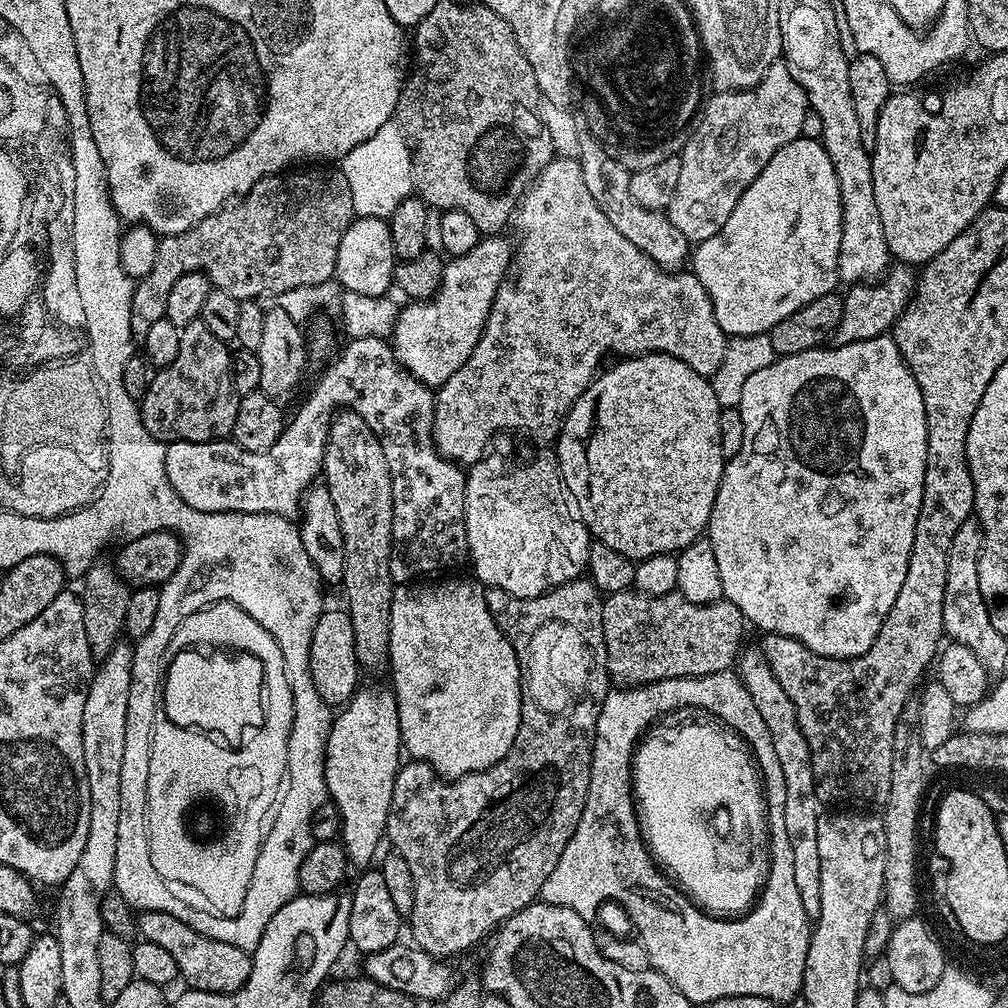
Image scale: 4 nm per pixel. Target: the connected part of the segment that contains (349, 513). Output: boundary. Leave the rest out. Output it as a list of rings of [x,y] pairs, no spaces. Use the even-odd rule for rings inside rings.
[[[340,410],[333,415],[326,438],[322,480],[328,485],[330,498],[334,502],[334,510],[338,510],[338,526],[342,530],[342,554],[344,555],[342,589],[344,588],[344,596],[348,599],[346,611],[354,626],[356,658],[365,669],[376,668],[380,663],[383,665],[387,661],[390,646],[390,606],[394,587],[390,574],[394,498],[386,454],[374,430],[370,430],[368,423],[358,413]]]

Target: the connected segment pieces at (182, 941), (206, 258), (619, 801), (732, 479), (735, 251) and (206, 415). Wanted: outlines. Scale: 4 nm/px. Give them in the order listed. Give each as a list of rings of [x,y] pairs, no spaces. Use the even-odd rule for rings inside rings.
[[[162,910],[140,912],[136,917],[136,931],[140,940],[155,942],[174,957],[180,971],[179,979],[185,980],[188,983],[185,985],[191,991],[230,994],[237,992],[246,978],[250,978],[252,958],[245,949],[230,946],[230,942],[218,942],[218,938],[198,934],[198,930],[186,926],[186,922],[174,918],[174,914],[166,914]]]
[[[336,166],[301,168],[304,168],[301,172],[285,170],[275,176],[263,176],[261,180],[254,182],[246,195],[202,218],[194,226],[190,226],[190,230],[159,237],[150,274],[139,277],[132,290],[130,314],[133,337],[144,337],[146,330],[150,330],[154,322],[164,319],[166,294],[170,294],[174,282],[178,282],[182,274],[201,272],[213,288],[234,294],[238,301],[262,298],[266,292],[277,294],[302,286],[318,286],[335,277],[338,246],[342,242],[342,234],[346,234],[354,219],[354,198],[350,194],[350,182],[346,182],[343,171]]]
[[[735,671],[686,678],[666,678],[653,684],[616,686],[609,691],[607,698],[602,702],[602,710],[598,714],[596,723],[596,737],[592,747],[592,765],[590,766],[590,786],[586,794],[586,806],[582,810],[582,818],[570,842],[566,842],[566,850],[562,850],[562,858],[558,858],[558,866],[554,866],[554,874],[550,874],[550,878],[546,878],[546,882],[540,887],[539,899],[546,904],[566,906],[574,910],[574,914],[578,914],[587,921],[593,919],[592,915],[595,914],[596,907],[603,900],[617,900],[628,911],[628,916],[636,927],[635,935],[644,945],[649,965],[664,975],[675,988],[682,990],[682,994],[686,994],[686,998],[694,1006],[703,1006],[706,1002],[714,1002],[718,998],[727,996],[761,996],[767,1000],[779,1002],[779,1000],[792,1000],[795,996],[797,999],[801,995],[810,939],[810,918],[806,910],[802,908],[802,897],[798,894],[797,883],[794,882],[794,852],[790,850],[790,838],[786,836],[786,778],[782,774],[782,765],[778,762],[774,741],[770,738],[770,730],[766,730],[766,722],[762,719],[762,714],[758,714],[758,709],[754,706],[754,698],[750,698],[750,690],[746,690],[746,686]],[[647,723],[648,728],[642,730],[638,746],[634,748],[632,756],[628,756],[628,748],[632,748],[632,739],[636,737],[636,732],[640,732],[640,728],[644,728],[644,724]],[[696,758],[706,758],[706,762],[722,762],[722,778],[726,778],[726,784],[734,784],[734,792],[724,792],[722,796],[724,800],[718,802],[724,807],[726,817],[728,816],[728,828],[723,829],[724,848],[728,840],[740,840],[740,844],[748,844],[748,848],[752,848],[752,844],[760,844],[756,836],[775,836],[776,872],[772,872],[772,885],[768,887],[768,896],[764,896],[764,904],[760,904],[760,912],[756,912],[752,920],[744,920],[744,924],[712,924],[712,920],[704,920],[704,916],[696,916],[696,912],[692,912],[692,908],[688,908],[688,904],[684,904],[684,900],[680,900],[680,896],[676,896],[676,892],[672,892],[672,888],[668,888],[668,884],[664,884],[664,880],[660,880],[660,876],[652,872],[652,864],[648,864],[648,856],[644,856],[644,848],[640,848],[640,840],[642,840],[642,846],[646,846],[648,852],[652,854],[652,860],[656,862],[658,872],[660,872],[660,848],[668,848],[668,844],[692,844],[692,848],[699,848],[696,844]]]
[[[885,334],[867,340],[866,342],[850,342],[849,344],[836,344],[835,346],[825,346],[806,350],[802,354],[790,354],[777,358],[772,365],[763,367],[762,370],[755,371],[750,378],[743,383],[742,400],[739,404],[742,414],[742,450],[738,454],[727,457],[722,482],[718,486],[718,494],[714,498],[714,510],[710,510],[710,522],[706,529],[707,539],[711,540],[714,546],[714,555],[718,561],[718,575],[722,577],[722,590],[724,599],[734,602],[738,610],[742,610],[745,621],[756,628],[761,628],[761,633],[782,634],[786,638],[794,638],[802,642],[814,654],[822,654],[826,658],[842,658],[849,660],[855,656],[866,654],[870,646],[874,646],[874,638],[878,630],[882,630],[882,622],[886,614],[890,614],[890,606],[894,606],[894,601],[898,599],[898,594],[902,590],[902,582],[906,582],[906,566],[910,562],[910,550],[914,546],[914,534],[918,526],[918,514],[922,506],[922,494],[924,493],[924,479],[926,478],[926,446],[928,445],[928,423],[926,422],[926,402],[922,402],[922,390],[914,378],[912,371],[906,366],[902,354],[898,350],[895,339],[891,335]]]
[[[801,138],[782,146],[782,150],[778,150],[778,154],[774,154],[774,158],[770,158],[770,162],[766,162],[762,174],[758,174],[758,178],[754,178],[754,182],[750,182],[750,186],[746,186],[746,190],[738,198],[738,206],[734,206],[734,214],[730,214],[730,218],[726,218],[726,226],[722,226],[722,230],[718,230],[718,234],[714,234],[714,238],[706,238],[695,245],[690,256],[690,271],[706,288],[706,292],[713,302],[714,318],[728,338],[762,335],[771,332],[774,326],[778,326],[778,322],[782,322],[782,318],[790,318],[790,314],[794,314],[794,310],[814,302],[814,298],[822,298],[826,294],[837,291],[840,280],[838,254],[841,246],[842,194],[838,188],[838,174],[834,174],[834,162],[830,162],[830,154],[826,154],[820,140]]]
[[[200,319],[190,322],[180,329],[178,342],[178,358],[170,366],[159,369],[150,382],[150,390],[146,390],[143,400],[139,401],[140,421],[150,430],[156,440],[171,442],[185,440],[186,442],[208,443],[211,440],[223,440],[231,437],[234,430],[234,418],[238,418],[240,395],[232,385],[232,357],[228,352],[229,345],[225,341],[214,338]]]

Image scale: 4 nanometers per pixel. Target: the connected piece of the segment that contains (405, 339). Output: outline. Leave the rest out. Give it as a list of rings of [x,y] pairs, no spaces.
[[[500,234],[485,235],[474,246],[474,250],[461,256],[451,257],[445,263],[444,273],[440,275],[438,290],[428,300],[413,300],[399,309],[397,324],[393,328],[390,337],[392,353],[396,360],[415,380],[421,380],[429,388],[439,389],[446,383],[456,371],[452,368],[452,324],[456,324],[456,318],[472,318],[472,312],[484,312],[490,314],[492,300],[496,297],[496,291],[500,289],[510,269],[514,264],[514,248],[511,243],[504,241]]]

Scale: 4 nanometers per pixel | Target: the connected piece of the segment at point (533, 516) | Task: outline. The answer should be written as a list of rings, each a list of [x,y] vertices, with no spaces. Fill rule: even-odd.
[[[568,488],[564,492],[554,492],[554,498],[540,498],[540,500],[532,498],[532,502],[500,502],[500,498],[488,498],[488,490],[464,490],[464,525],[468,539],[470,565],[472,564],[473,570],[476,571],[474,573],[475,579],[489,588],[506,590],[506,594],[510,594],[514,598],[534,598],[543,592],[549,592],[550,589],[558,587],[559,584],[581,579],[588,567],[590,546],[594,542],[588,527],[584,524],[582,514],[578,510],[578,502],[574,502],[574,494],[570,494]]]

